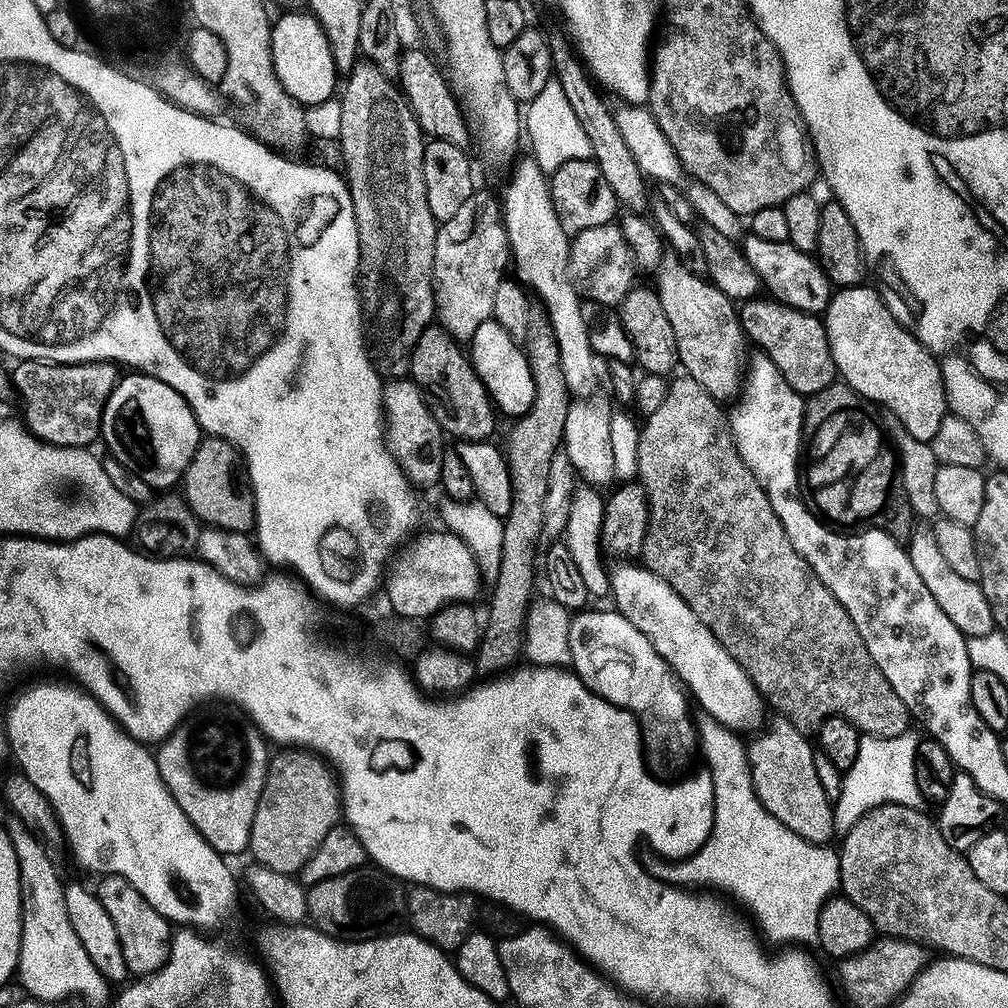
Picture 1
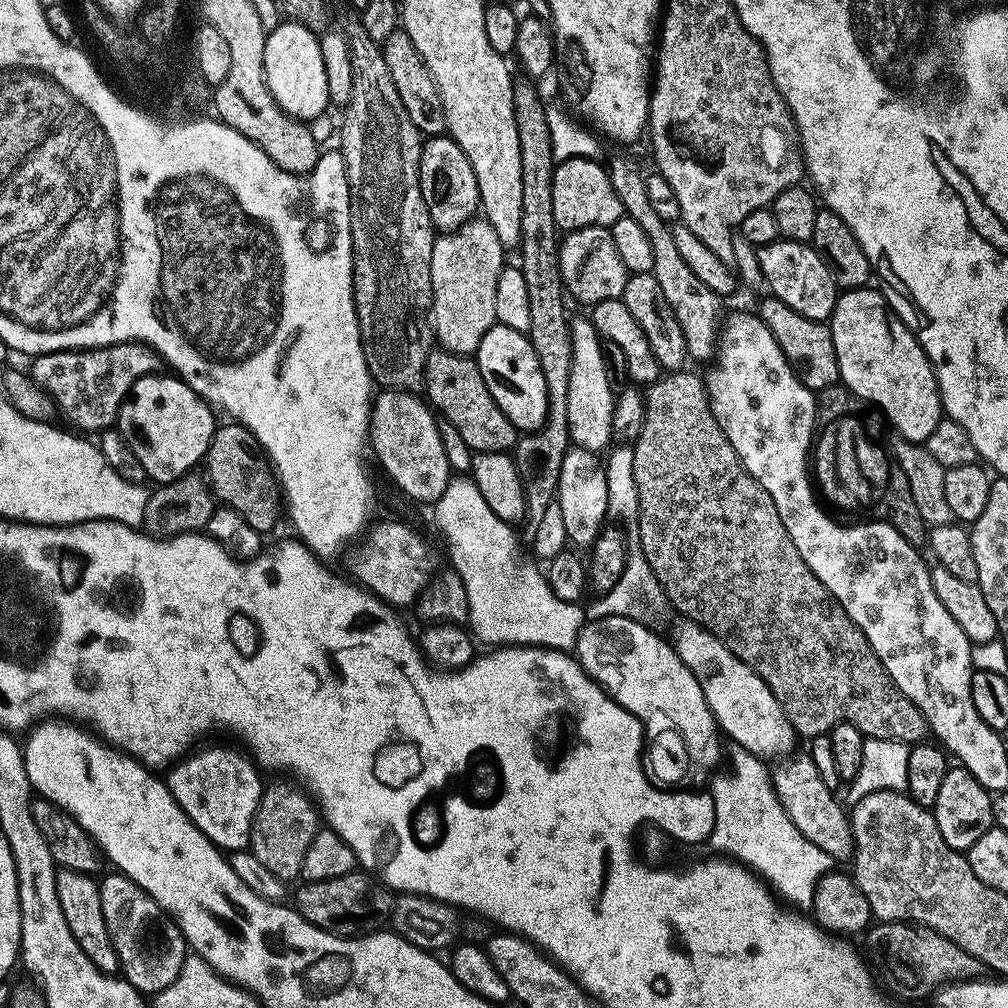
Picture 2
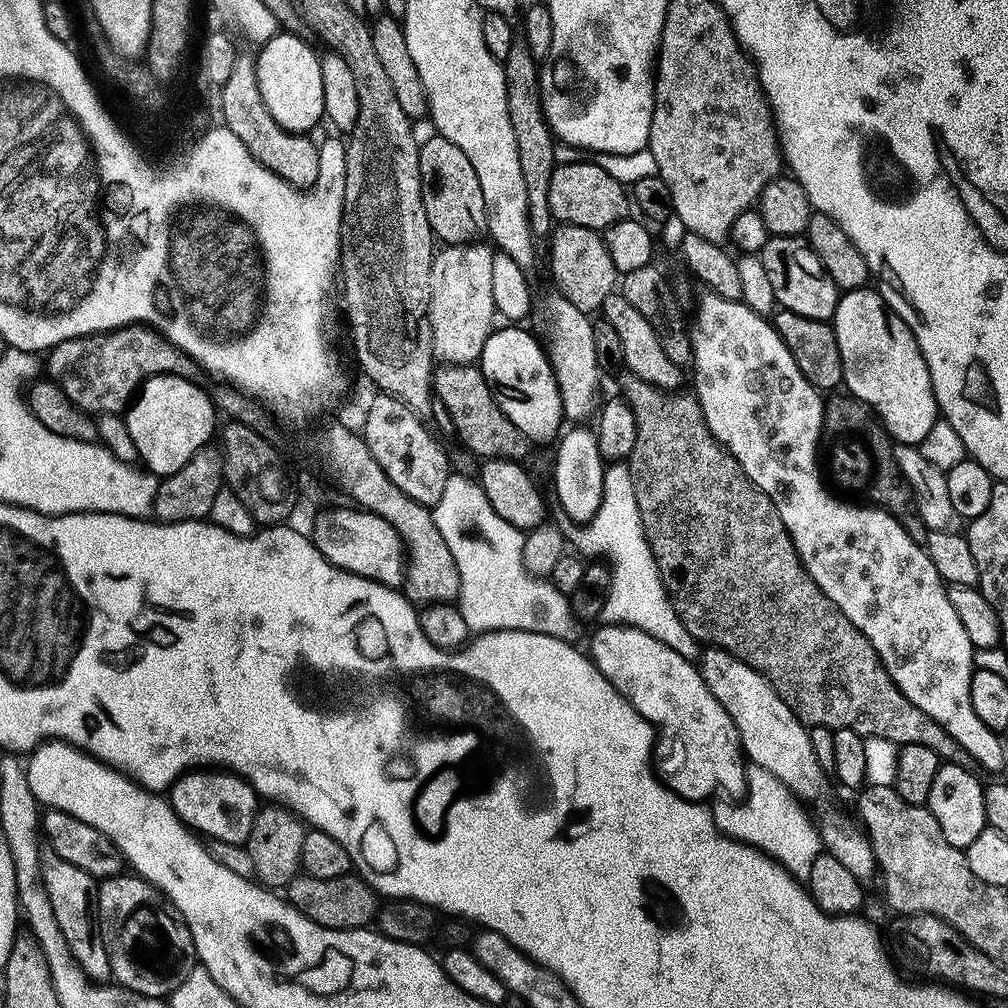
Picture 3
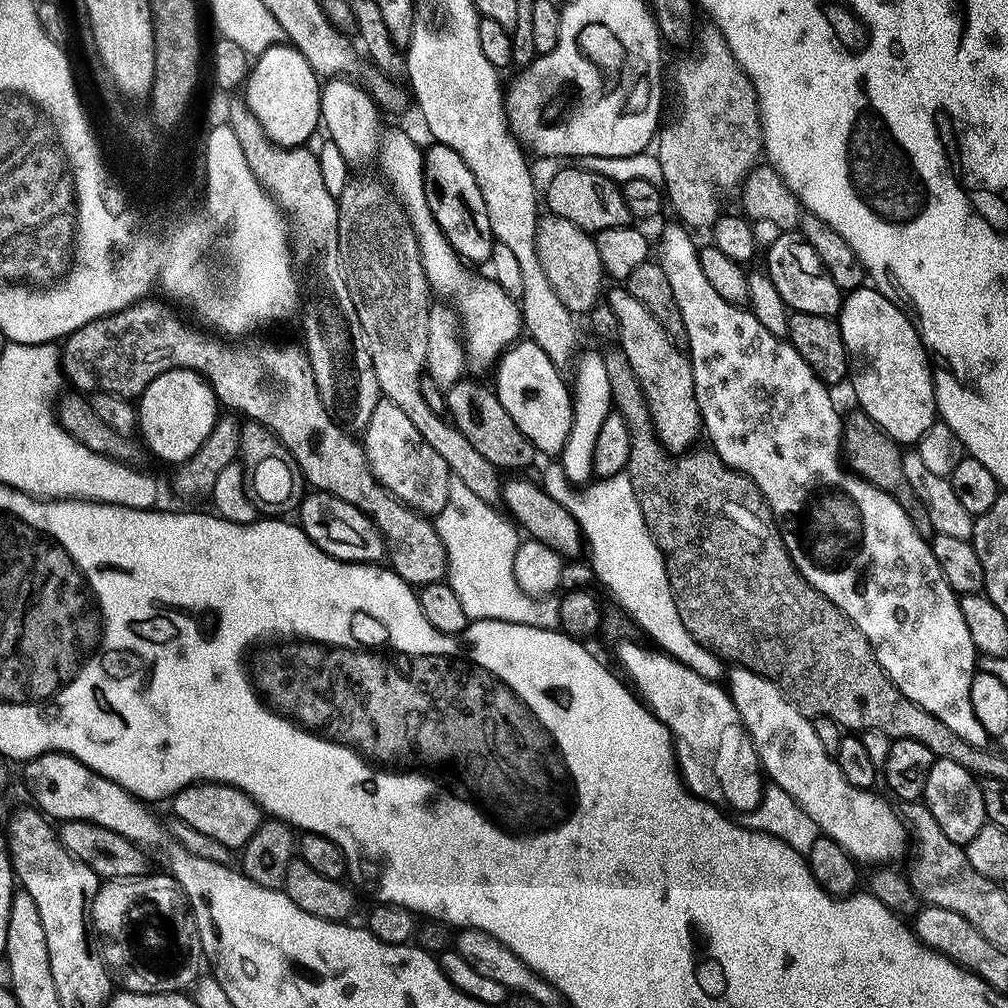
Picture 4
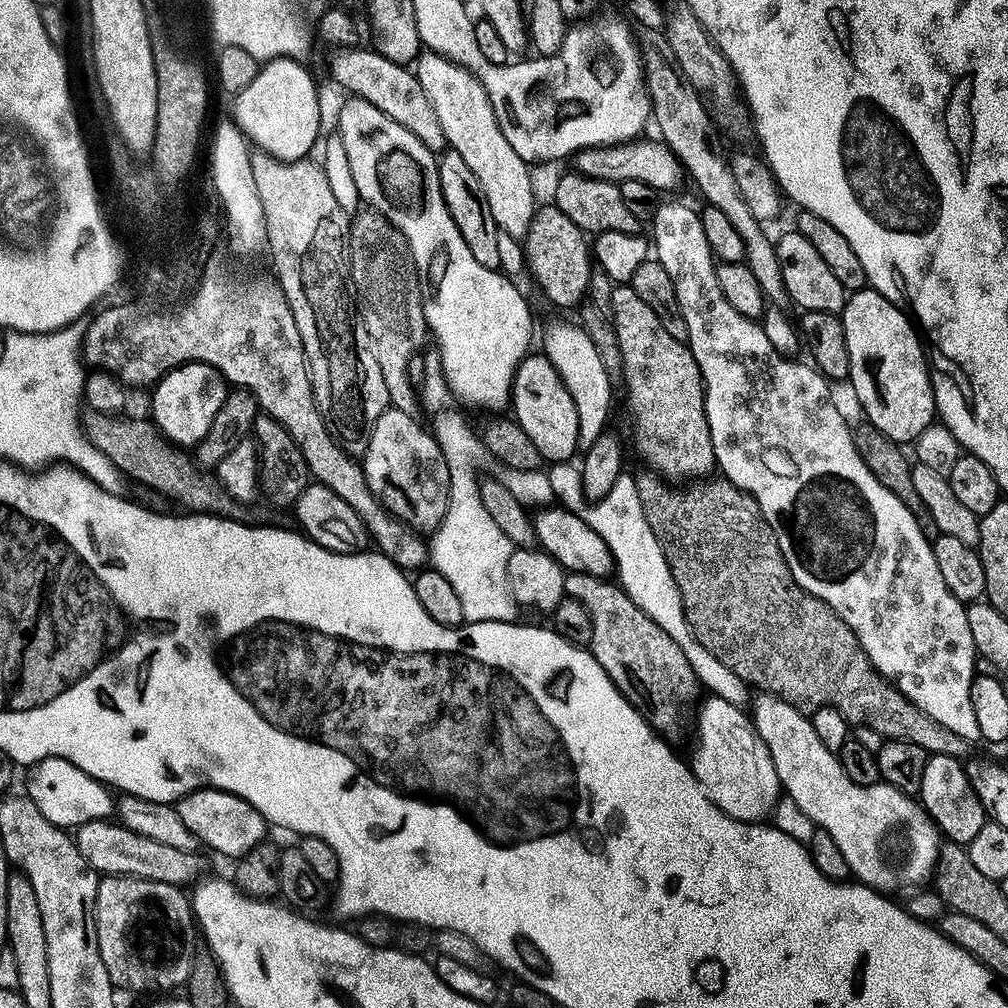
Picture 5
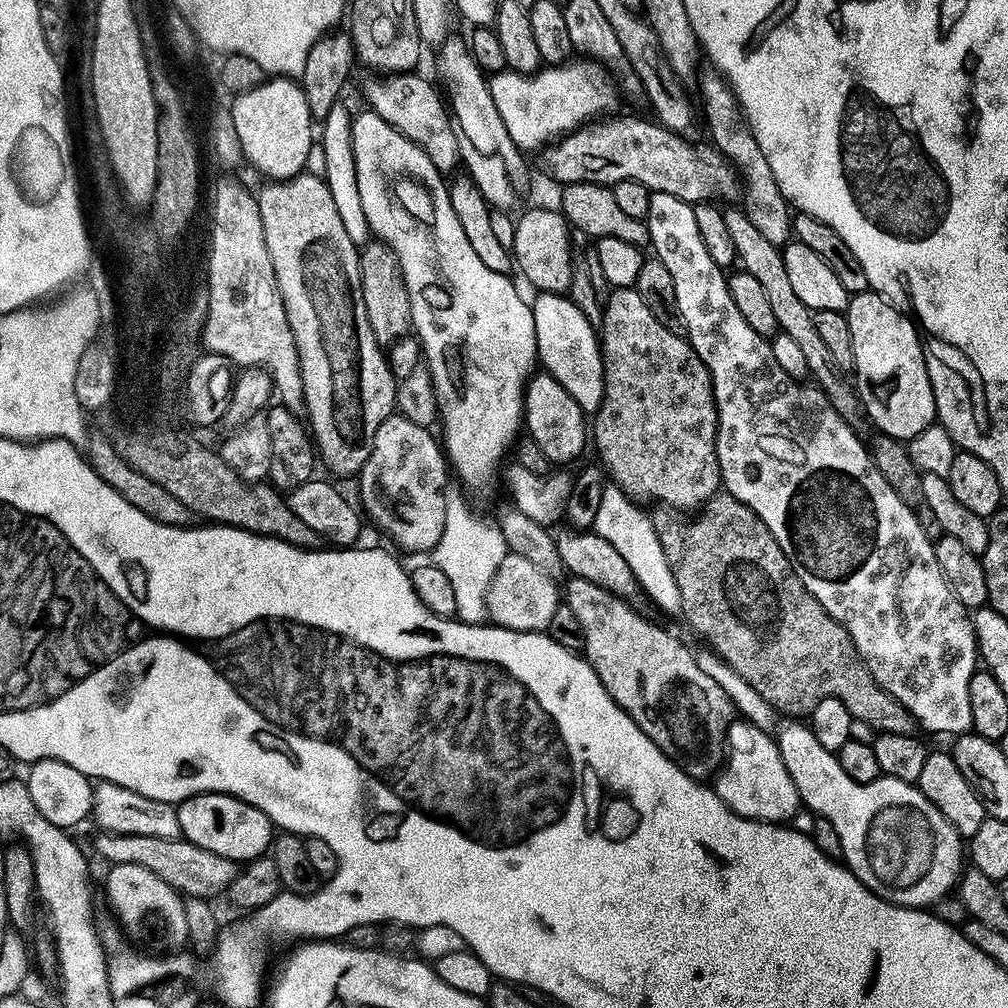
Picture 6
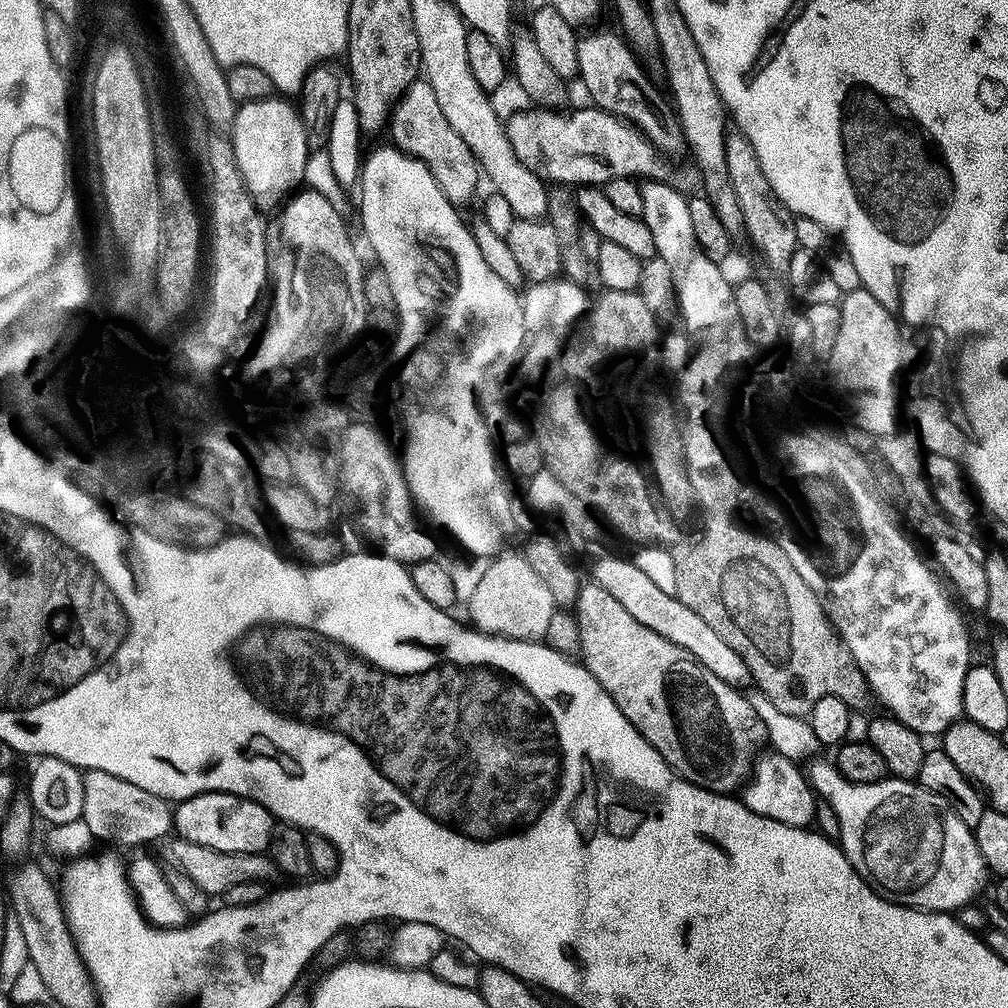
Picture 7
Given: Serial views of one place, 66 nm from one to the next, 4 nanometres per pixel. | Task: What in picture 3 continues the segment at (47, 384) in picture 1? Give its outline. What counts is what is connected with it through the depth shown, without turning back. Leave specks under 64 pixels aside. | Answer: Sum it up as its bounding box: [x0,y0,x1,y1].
[47,324,198,414]

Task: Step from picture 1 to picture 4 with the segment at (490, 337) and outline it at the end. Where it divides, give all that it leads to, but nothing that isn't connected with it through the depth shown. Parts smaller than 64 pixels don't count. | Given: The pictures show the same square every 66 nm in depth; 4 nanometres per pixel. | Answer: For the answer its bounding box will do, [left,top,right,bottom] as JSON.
[494,338,573,458]

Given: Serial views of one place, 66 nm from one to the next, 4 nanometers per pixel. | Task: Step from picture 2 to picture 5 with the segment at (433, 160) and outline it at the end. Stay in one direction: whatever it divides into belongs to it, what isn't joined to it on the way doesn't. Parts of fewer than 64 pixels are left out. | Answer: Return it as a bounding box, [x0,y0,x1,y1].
[436,150,499,269]

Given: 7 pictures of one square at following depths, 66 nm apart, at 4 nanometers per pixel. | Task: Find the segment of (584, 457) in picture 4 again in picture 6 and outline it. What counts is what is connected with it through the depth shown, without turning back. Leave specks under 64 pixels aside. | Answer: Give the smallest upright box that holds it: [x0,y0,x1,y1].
[533,293,605,414]

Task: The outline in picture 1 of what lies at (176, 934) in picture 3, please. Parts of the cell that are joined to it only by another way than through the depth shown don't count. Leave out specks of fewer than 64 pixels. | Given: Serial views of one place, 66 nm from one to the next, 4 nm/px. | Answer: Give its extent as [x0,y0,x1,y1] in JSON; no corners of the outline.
[94,874,169,978]

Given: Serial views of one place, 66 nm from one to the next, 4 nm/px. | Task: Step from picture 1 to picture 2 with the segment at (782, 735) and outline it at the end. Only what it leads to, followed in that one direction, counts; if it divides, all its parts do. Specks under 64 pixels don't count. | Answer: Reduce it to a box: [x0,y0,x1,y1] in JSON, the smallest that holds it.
[771,756,852,862]

